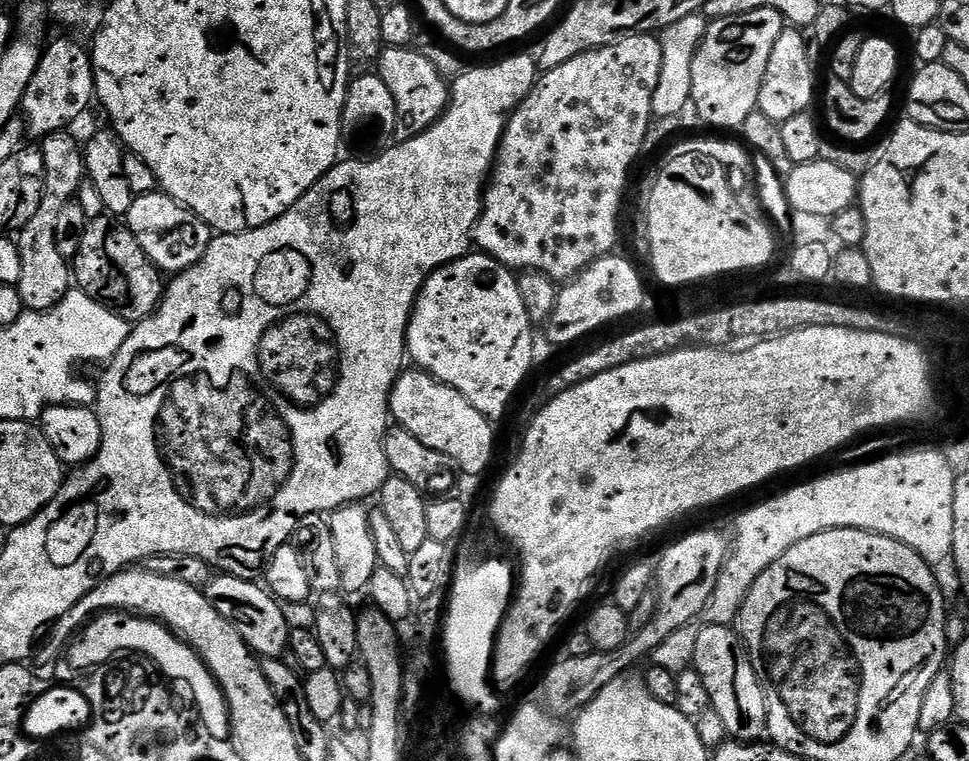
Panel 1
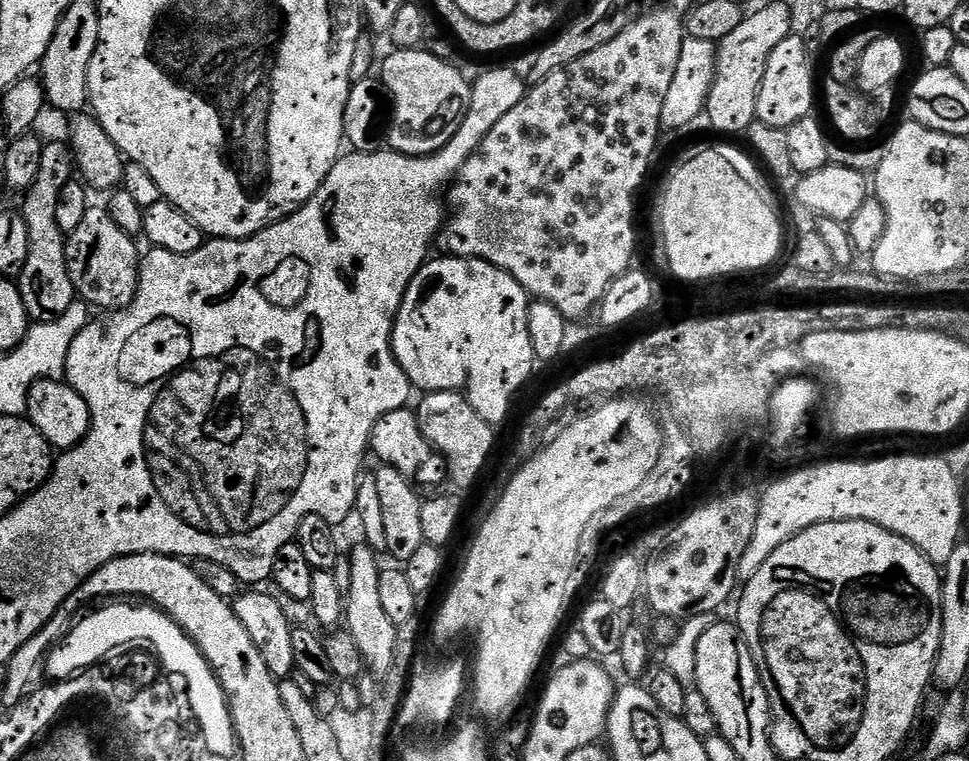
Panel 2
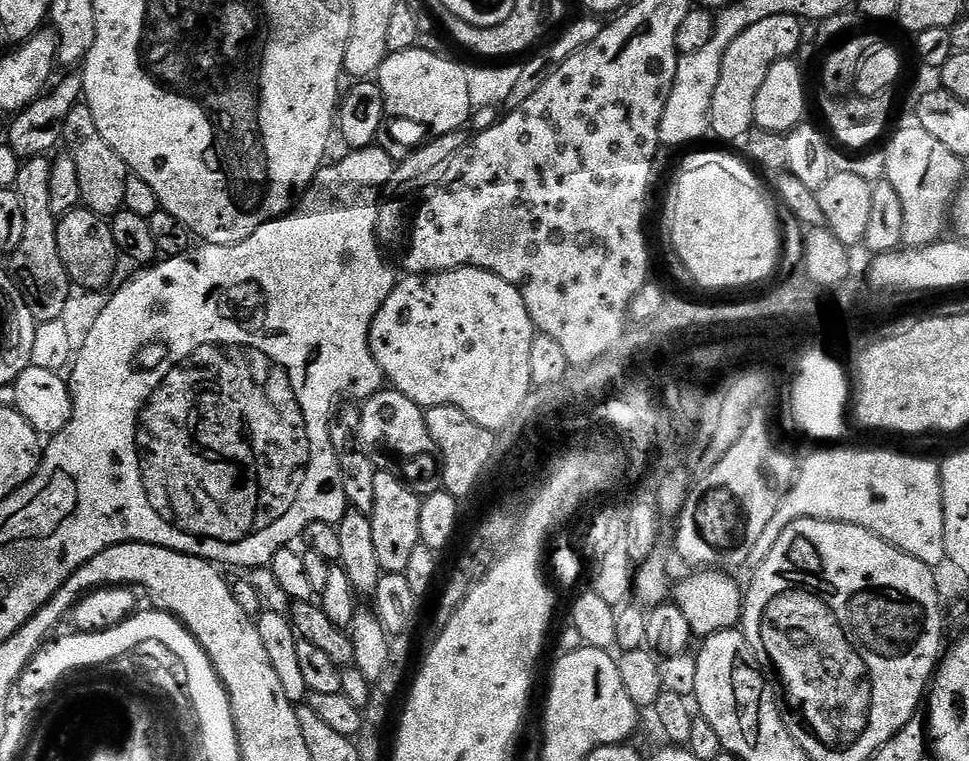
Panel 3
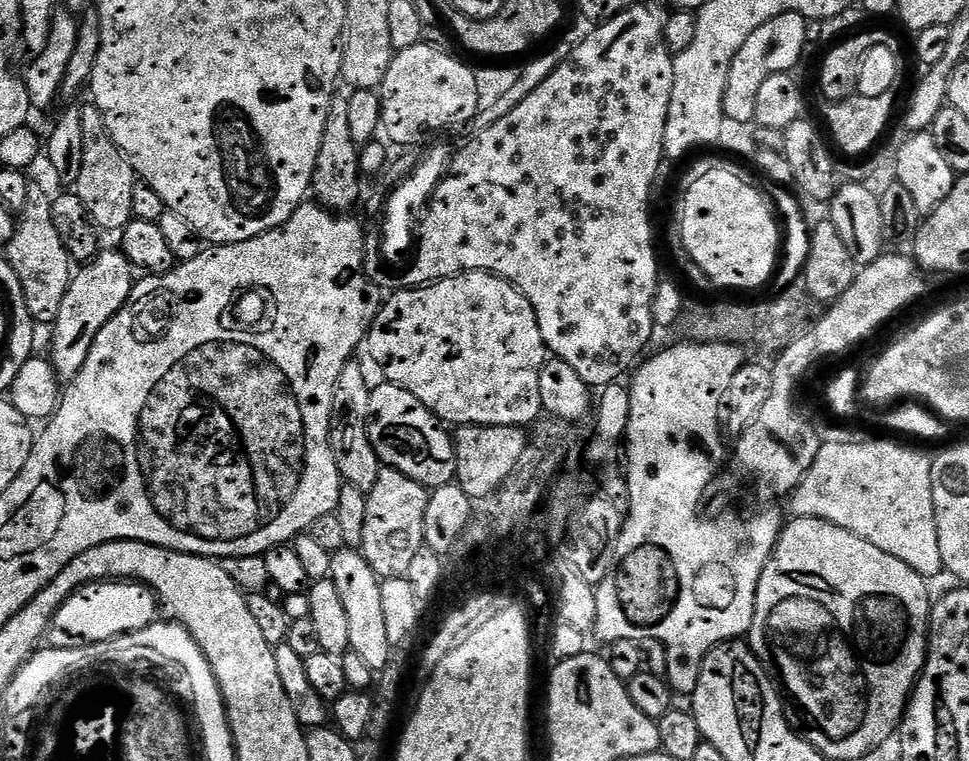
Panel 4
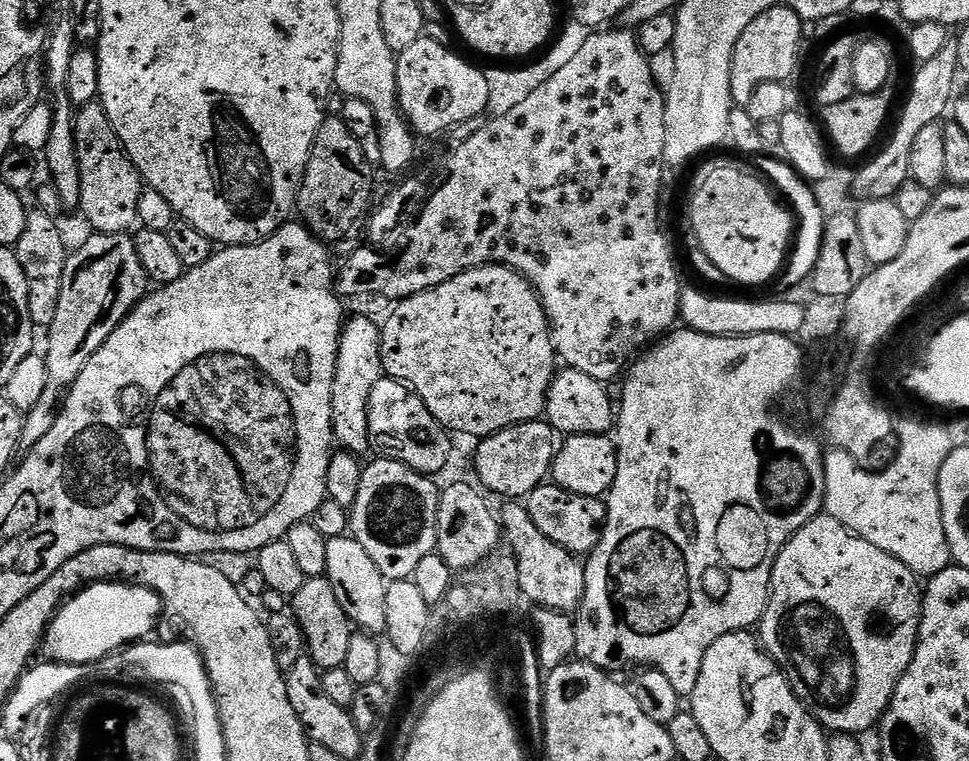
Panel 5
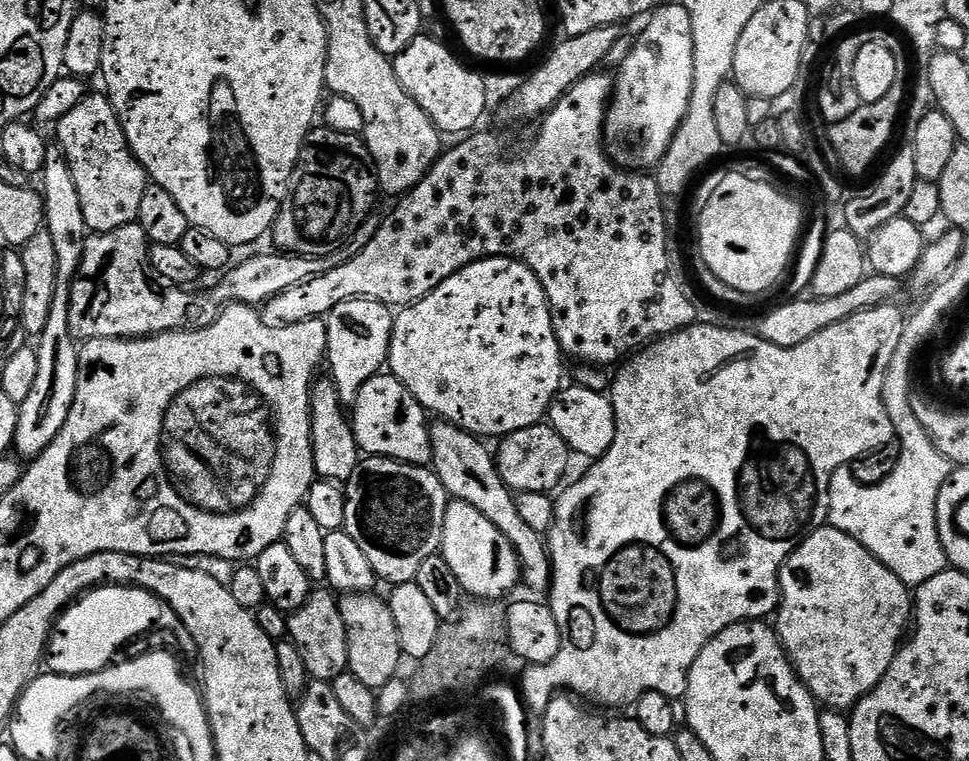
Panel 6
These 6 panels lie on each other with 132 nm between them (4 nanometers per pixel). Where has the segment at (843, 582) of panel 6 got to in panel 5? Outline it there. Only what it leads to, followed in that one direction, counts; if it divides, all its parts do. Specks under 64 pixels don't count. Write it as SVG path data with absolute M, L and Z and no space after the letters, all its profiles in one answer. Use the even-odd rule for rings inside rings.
M821 514L806 526L802 526L802 530L798 530L798 534L794 534L794 538L790 538L790 542L786 542L786 546L778 554L772 571L772 587L768 589L768 605L758 625L758 639L768 657L787 676L789 686L808 709L809 714L821 728L829 733L859 737L860 732L868 732L871 728L873 731L879 725L884 711L888 708L888 703L892 701L892 695L902 674L906 674L912 656L916 653L916 635L920 629L922 607L922 588L921 585L916 584L919 584L918 578L910 569L902 566L893 556L878 550L876 546L870 546L859 536L852 535L847 528L842 527L827 514Z

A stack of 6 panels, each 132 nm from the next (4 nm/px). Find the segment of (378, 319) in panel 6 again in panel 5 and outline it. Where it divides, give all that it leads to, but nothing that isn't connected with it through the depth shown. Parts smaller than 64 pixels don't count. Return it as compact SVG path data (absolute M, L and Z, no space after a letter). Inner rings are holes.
M349 315L340 332L340 349L336 359L334 390L332 391L332 434L343 451L364 454L370 448L370 418L368 399L370 390L384 376L380 361L380 329L368 316Z

